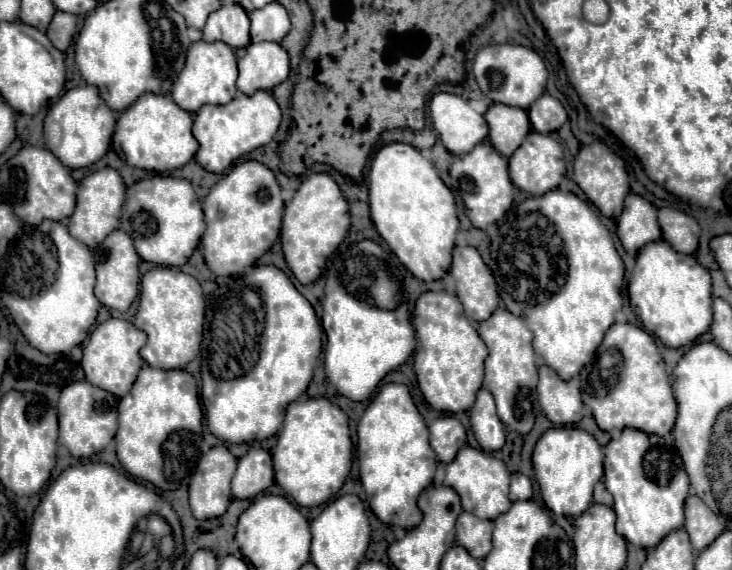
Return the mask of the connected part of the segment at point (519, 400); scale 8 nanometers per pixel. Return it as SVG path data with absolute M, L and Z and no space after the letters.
M504 306L496 308L492 318L478 324L478 334L488 346L488 358L484 366L484 388L492 390L492 396L496 398L496 408L500 414L500 420L520 434L530 432L534 426L534 418L540 412L536 384L536 354L532 350L532 332L528 330L526 322L512 312L508 312Z

